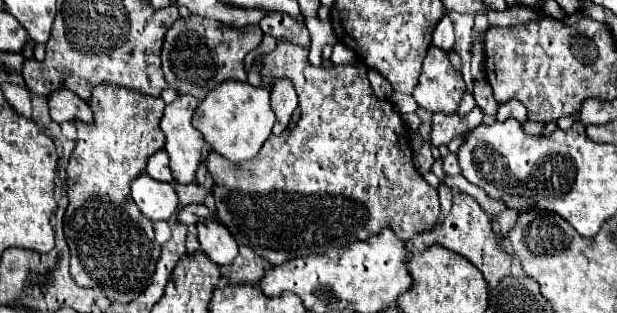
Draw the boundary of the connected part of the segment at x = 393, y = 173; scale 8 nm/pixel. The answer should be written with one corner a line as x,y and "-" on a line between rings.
277,40
277,46
273,52
265,54
261,58
261,86
269,86
273,88
277,80
291,80
293,86
295,86
295,92
298,96
298,107
300,109
300,118
297,122
297,126
291,130
291,132
283,132
281,136
269,136
263,144
263,148
259,150
259,154
253,158
253,160
245,160
245,162
229,162
227,158
223,158
221,154
217,152
209,152
207,154
207,168
215,180
215,186
213,186
213,194
215,194
215,202
217,202
217,214
219,214
219,220
229,228
229,232
233,234
233,238
239,242
239,244
245,244
249,246
253,252
257,252
259,256
263,256
265,260
269,260
271,264
283,264
283,262
289,262
289,258
297,258
297,256
307,256
307,254
317,254
317,252
327,252
329,248
339,248
339,246
345,246
349,242
355,242
355,240
367,240
371,236
375,236
381,228
391,228
403,242
411,240
415,234
423,234
427,230
431,230
437,222
437,216
439,216
439,200
437,200
437,190
431,188
423,176
415,170
413,166
413,152
411,152
411,144
409,144
409,132
405,128
405,122
403,118
395,112
393,104
387,102
387,100
379,100
369,82
367,82
367,68
365,66
335,66
335,68
315,68
309,64
307,60
307,50
305,48
299,48
287,40

